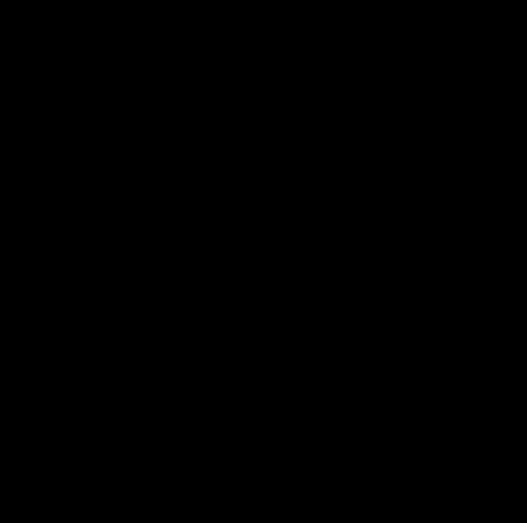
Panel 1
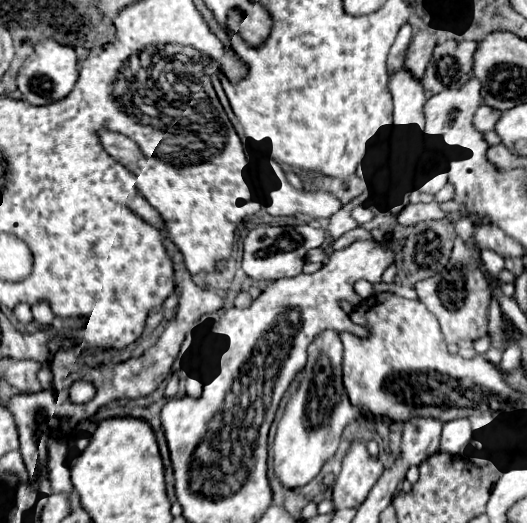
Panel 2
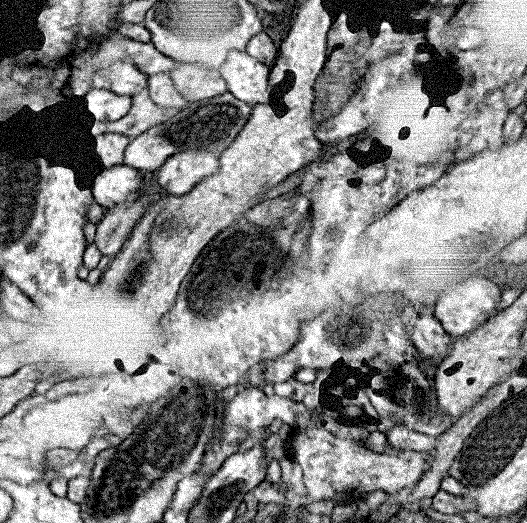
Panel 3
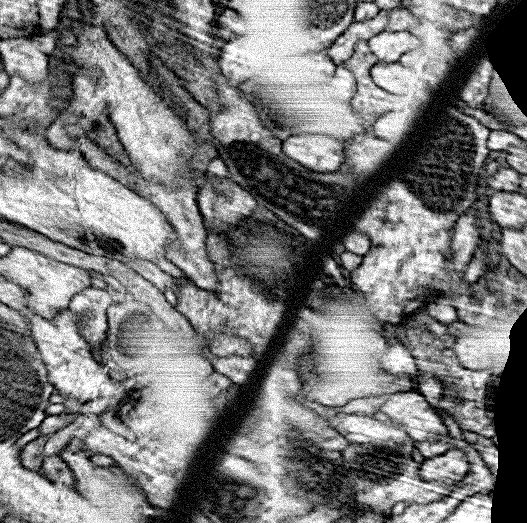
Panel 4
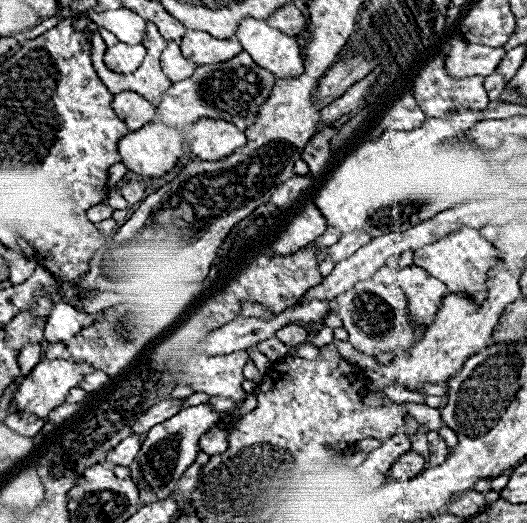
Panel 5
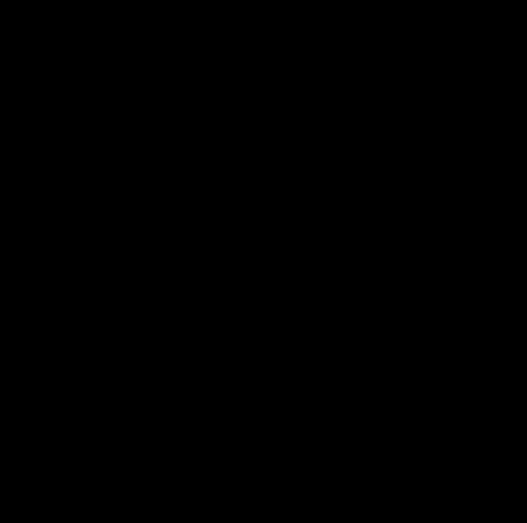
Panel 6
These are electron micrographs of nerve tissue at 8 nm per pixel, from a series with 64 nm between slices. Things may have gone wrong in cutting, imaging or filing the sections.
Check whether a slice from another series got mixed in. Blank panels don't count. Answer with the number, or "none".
2

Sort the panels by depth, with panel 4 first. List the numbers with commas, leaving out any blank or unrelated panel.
4, 5, 3

